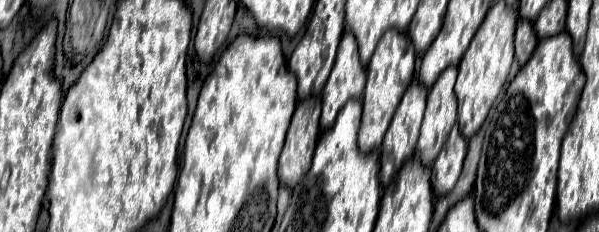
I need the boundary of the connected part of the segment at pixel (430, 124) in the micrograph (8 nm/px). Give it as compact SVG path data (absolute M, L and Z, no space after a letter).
M451 65L441 73L427 97L425 119L417 143L417 153L427 169L431 169L435 157L439 155L439 149L445 145L451 133L451 127L457 123L457 99L453 93L455 79L457 67Z

